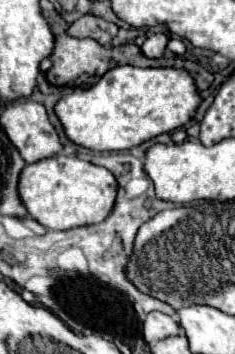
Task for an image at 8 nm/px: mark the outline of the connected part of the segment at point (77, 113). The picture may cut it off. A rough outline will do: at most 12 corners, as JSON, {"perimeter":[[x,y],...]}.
{"perimeter":[[116,66],[56,116],[74,144],[130,150],[202,104],[186,68]]}

